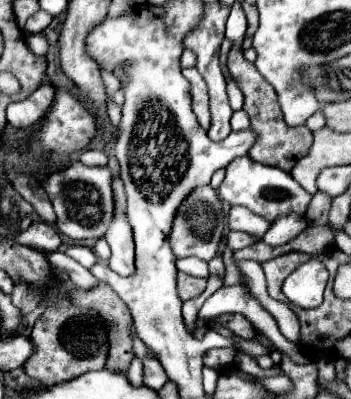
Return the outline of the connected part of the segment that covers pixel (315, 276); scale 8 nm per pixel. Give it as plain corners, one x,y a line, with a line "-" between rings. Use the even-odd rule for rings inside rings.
310,260
296,268
282,286
284,296
300,306
300,308
318,308
322,304
322,292
328,282
328,270
316,262

